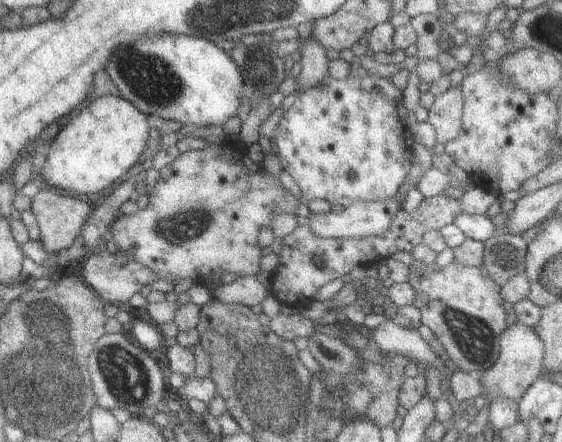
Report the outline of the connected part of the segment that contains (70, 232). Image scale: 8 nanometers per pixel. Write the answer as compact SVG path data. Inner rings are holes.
M39 184L39 191L30 199L30 210L35 216L38 227L38 242L47 253L57 254L67 249L78 236L79 230L92 209L83 200L62 194L57 188L42 186Z

